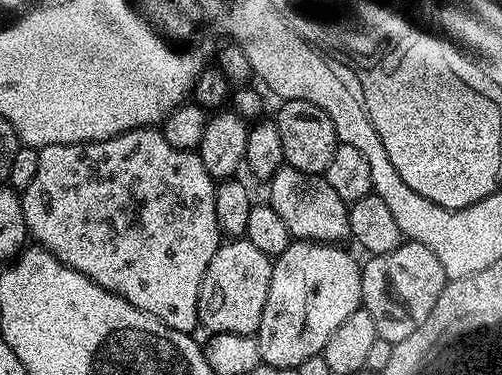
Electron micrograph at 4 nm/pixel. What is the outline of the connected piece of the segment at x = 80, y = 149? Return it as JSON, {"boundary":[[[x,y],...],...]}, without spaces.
{"boundary":[[[155,126],[135,127],[101,143],[41,147],[39,153],[34,181],[20,195],[29,236],[58,261],[122,297],[134,309],[142,309],[170,329],[195,332],[198,289],[206,277],[206,265],[222,242],[218,213],[214,213],[217,180],[206,173],[199,154],[174,149]]]}

